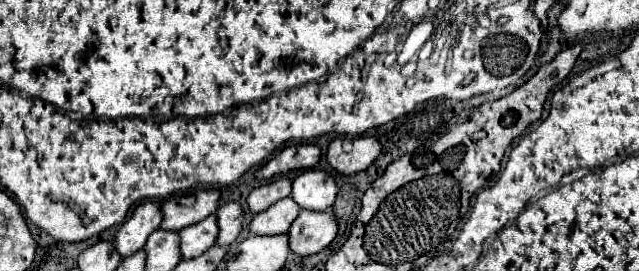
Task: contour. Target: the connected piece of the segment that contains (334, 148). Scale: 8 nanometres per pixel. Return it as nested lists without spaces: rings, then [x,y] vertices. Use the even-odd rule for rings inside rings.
[[[336,138],[328,146],[326,160],[338,174],[356,174],[360,170],[366,170],[380,154],[382,146],[376,138],[354,138],[352,150],[344,150],[344,140]]]

